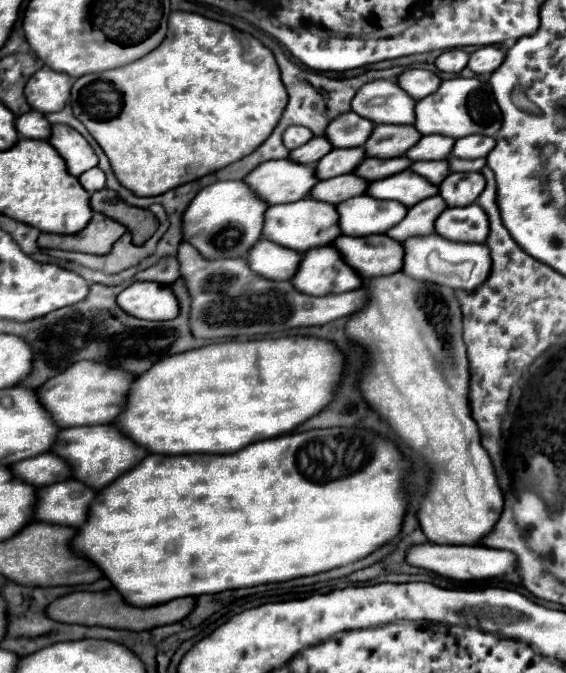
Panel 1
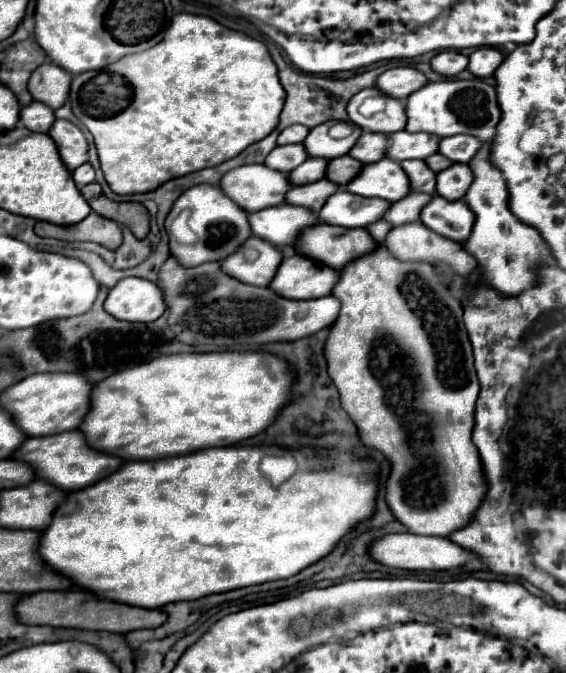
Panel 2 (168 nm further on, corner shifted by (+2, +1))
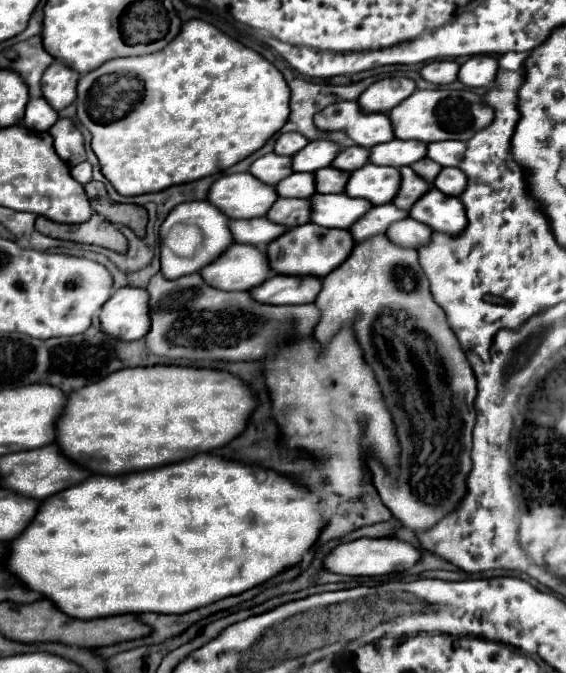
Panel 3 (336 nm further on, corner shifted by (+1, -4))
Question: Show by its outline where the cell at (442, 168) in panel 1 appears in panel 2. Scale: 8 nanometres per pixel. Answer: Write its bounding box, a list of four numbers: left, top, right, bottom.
[402,161,436,195]

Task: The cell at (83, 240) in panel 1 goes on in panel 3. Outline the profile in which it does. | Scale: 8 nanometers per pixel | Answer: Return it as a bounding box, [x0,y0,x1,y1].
[35,214,127,254]

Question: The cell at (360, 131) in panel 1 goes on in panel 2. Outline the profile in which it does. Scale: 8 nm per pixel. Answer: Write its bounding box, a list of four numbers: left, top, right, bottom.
[304,121,362,159]

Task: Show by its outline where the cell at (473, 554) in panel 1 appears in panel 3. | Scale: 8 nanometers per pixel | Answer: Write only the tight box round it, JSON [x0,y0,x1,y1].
[325,536,421,576]

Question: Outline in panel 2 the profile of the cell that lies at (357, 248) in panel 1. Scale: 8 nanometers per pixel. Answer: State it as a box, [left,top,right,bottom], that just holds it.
[294,223,376,271]

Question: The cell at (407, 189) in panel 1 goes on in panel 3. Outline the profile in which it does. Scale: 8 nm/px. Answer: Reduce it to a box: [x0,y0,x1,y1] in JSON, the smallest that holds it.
[345,162,401,206]

